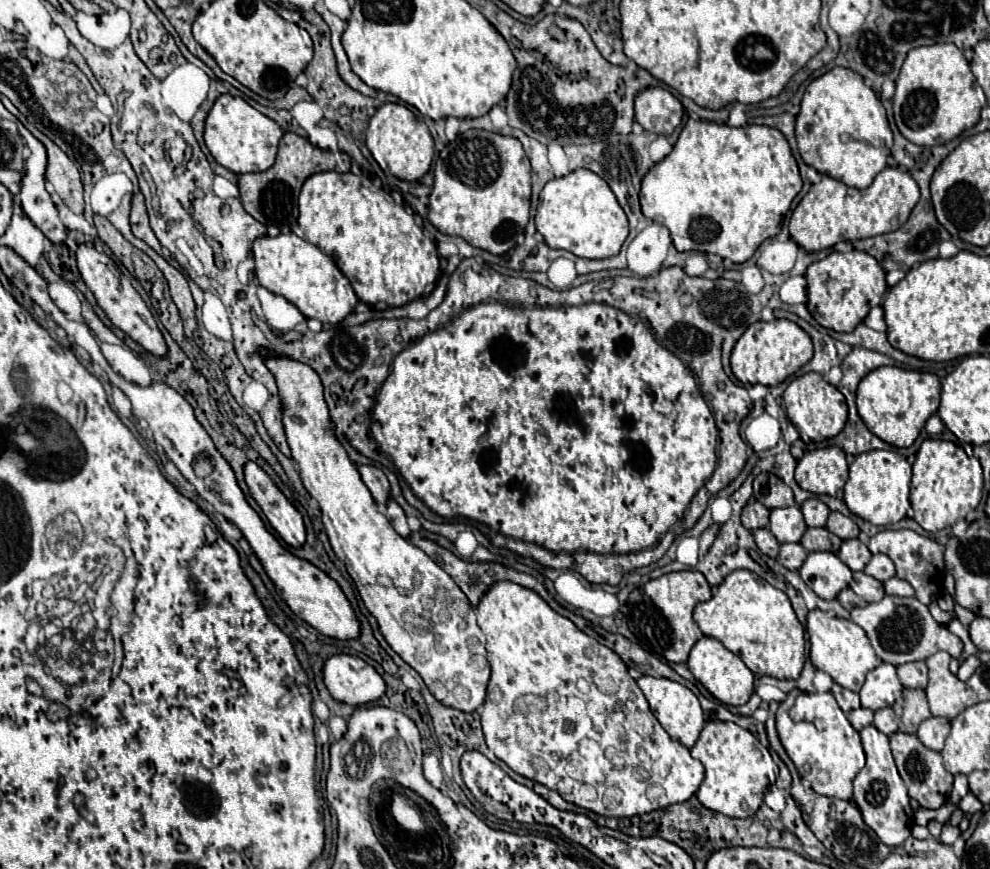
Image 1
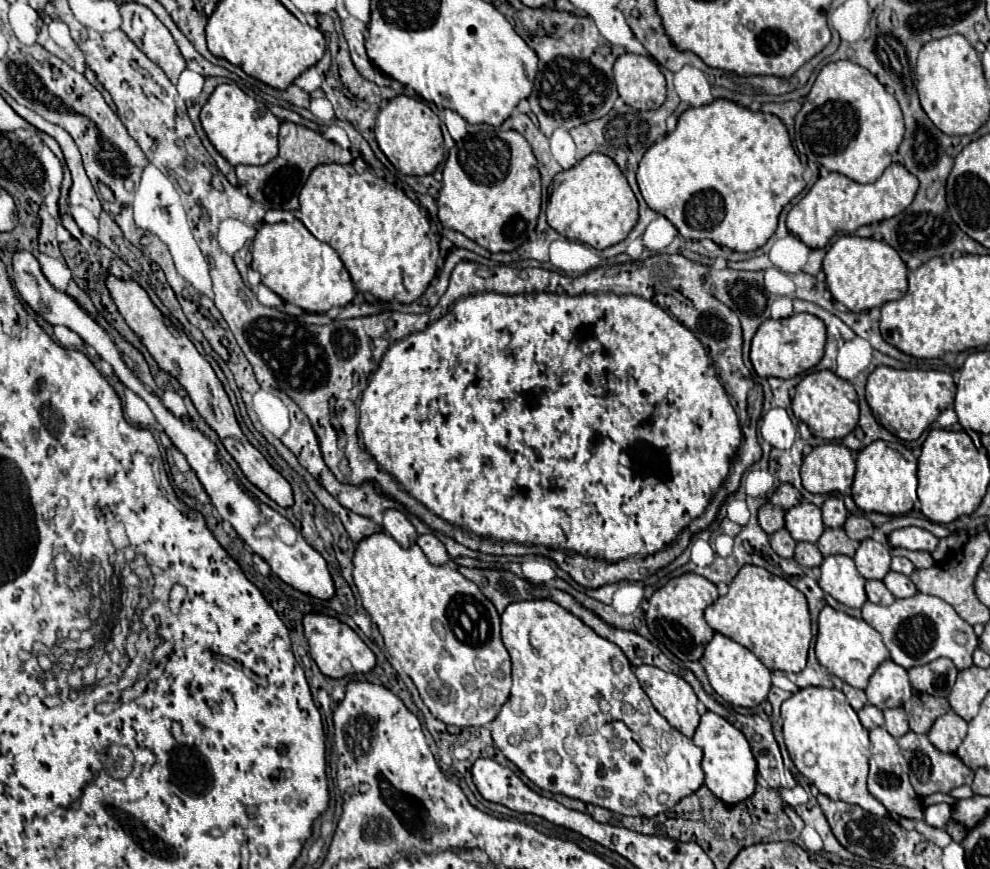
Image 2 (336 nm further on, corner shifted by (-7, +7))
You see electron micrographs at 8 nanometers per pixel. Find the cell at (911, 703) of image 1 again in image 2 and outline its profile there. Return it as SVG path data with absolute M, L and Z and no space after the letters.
M916 692L912 694L910 702L906 702L903 708L908 712L910 730L916 734L926 734L932 728L934 720L950 710L950 704L946 698Z

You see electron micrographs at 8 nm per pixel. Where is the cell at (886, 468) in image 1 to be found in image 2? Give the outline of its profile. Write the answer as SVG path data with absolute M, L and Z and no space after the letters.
M876 440L856 458L856 478L852 484L852 498L856 506L864 512L880 512L888 516L908 514L914 508L916 496L916 458L900 444Z

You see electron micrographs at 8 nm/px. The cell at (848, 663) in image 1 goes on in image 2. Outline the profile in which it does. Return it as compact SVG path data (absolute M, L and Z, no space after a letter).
M824 606L818 618L818 640L815 644L815 654L818 662L834 676L844 680L854 688L866 688L874 670L890 658L882 636L864 620L852 618L846 612L834 610L832 606Z

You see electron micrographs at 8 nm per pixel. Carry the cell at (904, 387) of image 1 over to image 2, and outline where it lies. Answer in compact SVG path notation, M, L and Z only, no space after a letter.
M878 366L866 382L866 400L872 414L890 434L902 440L918 440L940 412L952 406L954 394L956 384L952 376L938 370L896 370L890 366Z

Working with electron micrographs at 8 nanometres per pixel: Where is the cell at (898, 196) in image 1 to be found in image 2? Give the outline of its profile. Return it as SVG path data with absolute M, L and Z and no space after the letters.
M890 164L874 184L854 182L838 172L820 176L808 194L790 210L786 226L808 248L824 248L838 232L854 232L860 226L888 220L906 210L918 192L918 180L902 164Z

